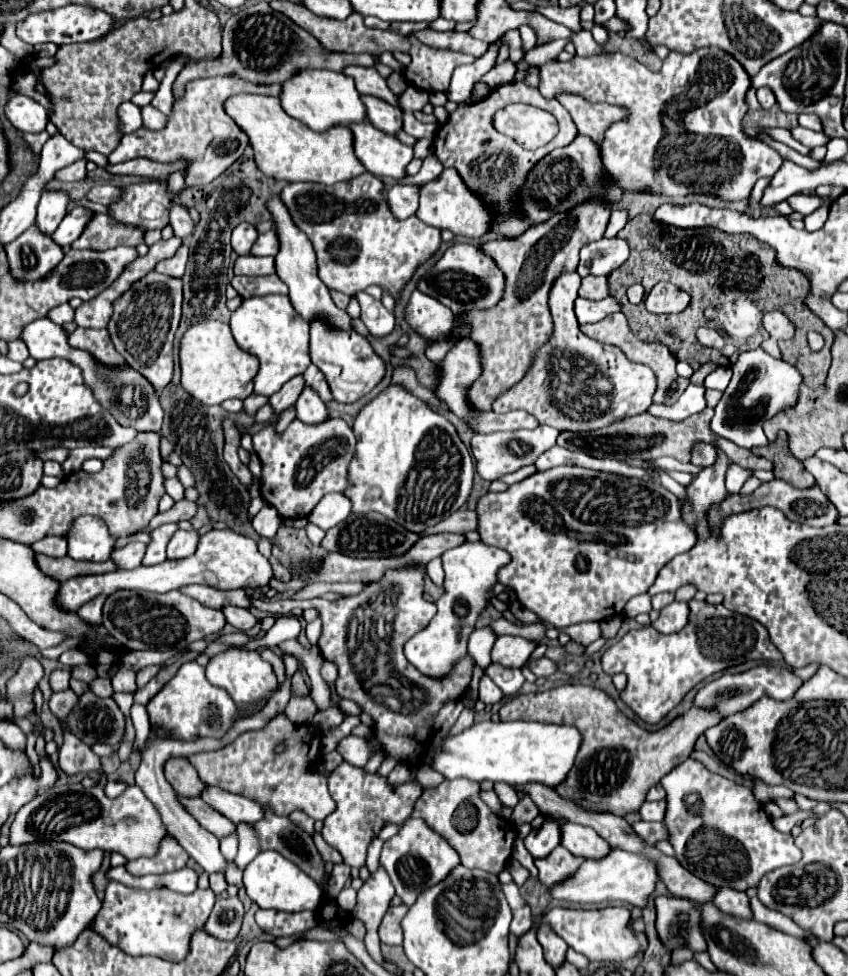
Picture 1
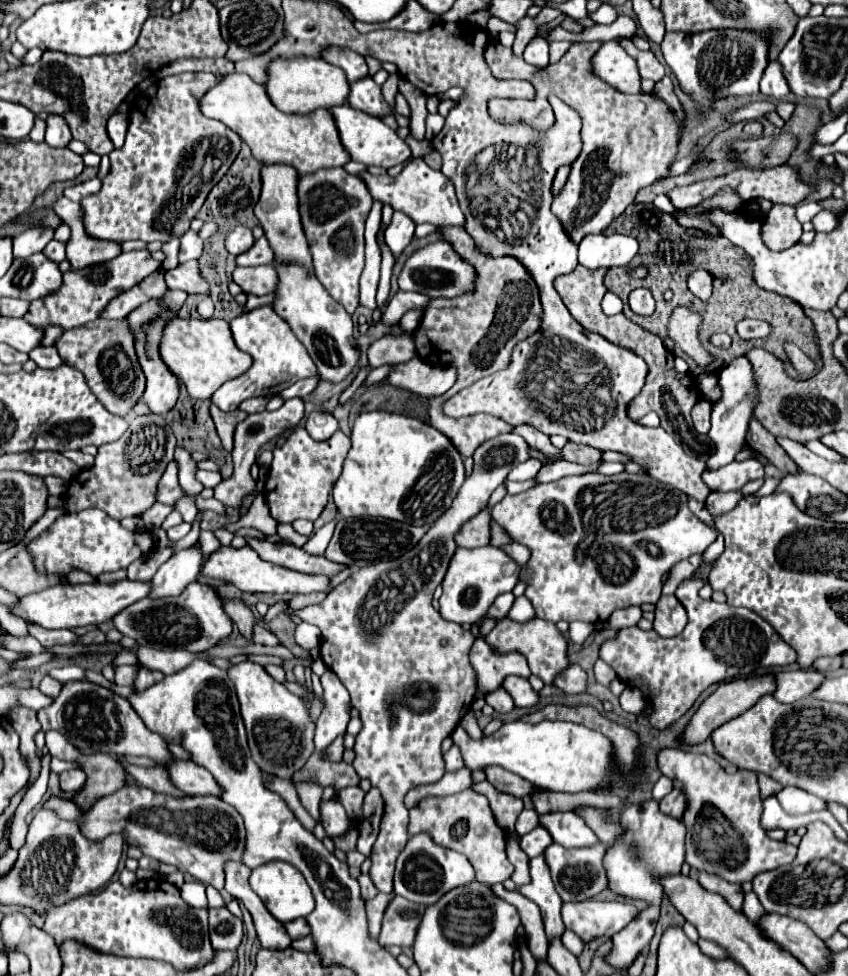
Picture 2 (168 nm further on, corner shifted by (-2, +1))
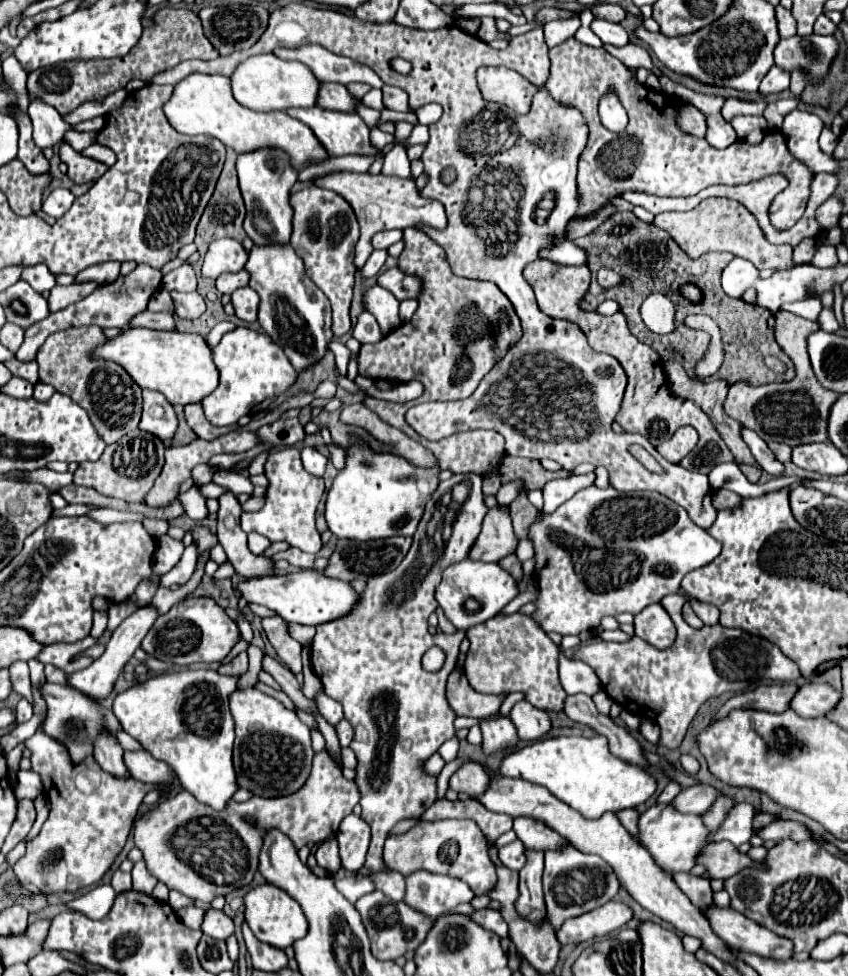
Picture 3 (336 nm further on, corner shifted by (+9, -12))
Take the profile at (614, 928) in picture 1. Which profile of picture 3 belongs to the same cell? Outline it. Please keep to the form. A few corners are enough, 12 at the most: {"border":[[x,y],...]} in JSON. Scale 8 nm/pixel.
{"border":[[607,902],[557,930],[561,944],[607,936],[633,918],[623,902]]}

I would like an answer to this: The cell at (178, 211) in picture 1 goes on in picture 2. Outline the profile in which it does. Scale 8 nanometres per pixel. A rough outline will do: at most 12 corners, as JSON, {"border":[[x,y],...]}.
{"border":[[188,229],[180,237],[180,261],[202,255],[202,239]]}

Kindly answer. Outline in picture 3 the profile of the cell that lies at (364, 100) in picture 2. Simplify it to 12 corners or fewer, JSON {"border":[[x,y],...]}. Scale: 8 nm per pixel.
{"border":[[321,82],[317,106],[353,112],[357,100],[345,86]]}

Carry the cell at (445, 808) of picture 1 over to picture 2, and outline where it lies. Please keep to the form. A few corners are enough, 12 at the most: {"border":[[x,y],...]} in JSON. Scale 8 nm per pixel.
{"border":[[474,789],[424,797],[408,835],[466,855],[476,879],[514,871],[506,833]]}

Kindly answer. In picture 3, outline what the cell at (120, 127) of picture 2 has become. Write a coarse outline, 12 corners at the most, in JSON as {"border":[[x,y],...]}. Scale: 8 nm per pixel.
{"border":[[95,146],[81,150],[83,156],[113,166],[115,154],[105,146]]}

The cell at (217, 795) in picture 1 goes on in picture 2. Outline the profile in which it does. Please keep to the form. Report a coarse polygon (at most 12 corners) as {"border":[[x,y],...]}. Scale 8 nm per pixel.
{"border":[[194,761],[166,767],[186,795],[222,797],[216,779]]}

